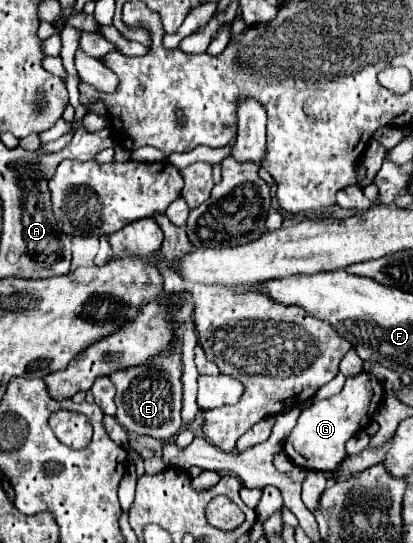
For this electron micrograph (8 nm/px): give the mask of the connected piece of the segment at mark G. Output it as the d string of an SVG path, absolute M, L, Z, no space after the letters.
M360 373L348 377L344 389L324 401L314 401L312 407L304 409L298 417L296 427L284 441L284 451L288 457L306 471L336 471L338 465L346 459L346 441L358 431L366 429L374 411L384 399L384 387L370 373Z

